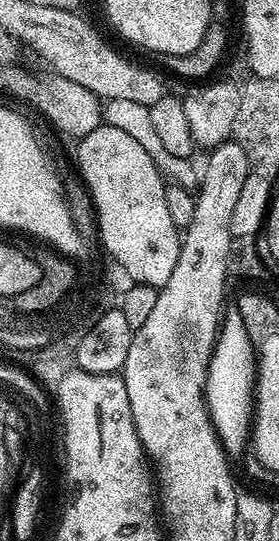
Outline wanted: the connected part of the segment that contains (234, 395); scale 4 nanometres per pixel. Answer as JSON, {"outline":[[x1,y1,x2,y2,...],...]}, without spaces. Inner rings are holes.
{"outline":[[235,301,228,302,220,320,219,334,211,354,210,367,206,377,207,409,215,409,210,415,215,433,223,445,228,458,241,456,248,450,253,427,255,390,255,358,257,351,249,339,241,312]]}

